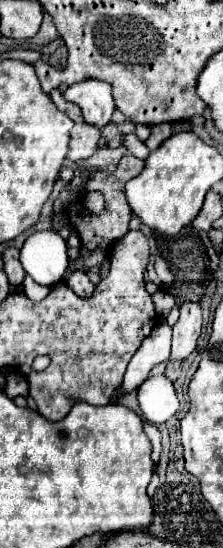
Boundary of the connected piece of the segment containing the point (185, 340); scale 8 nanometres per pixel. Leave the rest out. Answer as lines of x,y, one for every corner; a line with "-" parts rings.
183,302
179,306
181,316
177,324
173,326
173,346
171,346
171,358
183,360
187,358
195,346
197,338
201,334
201,306
199,302

